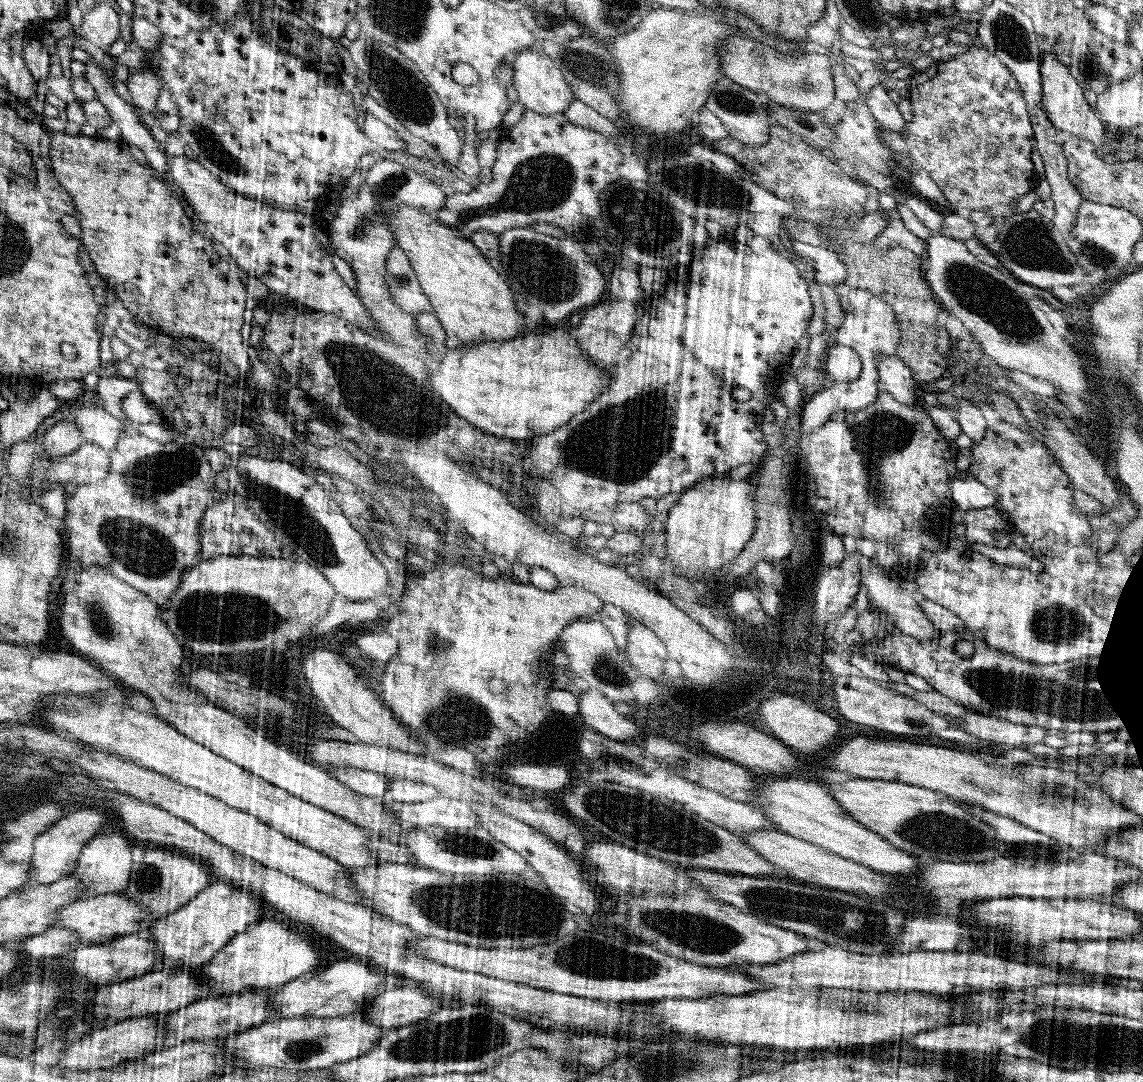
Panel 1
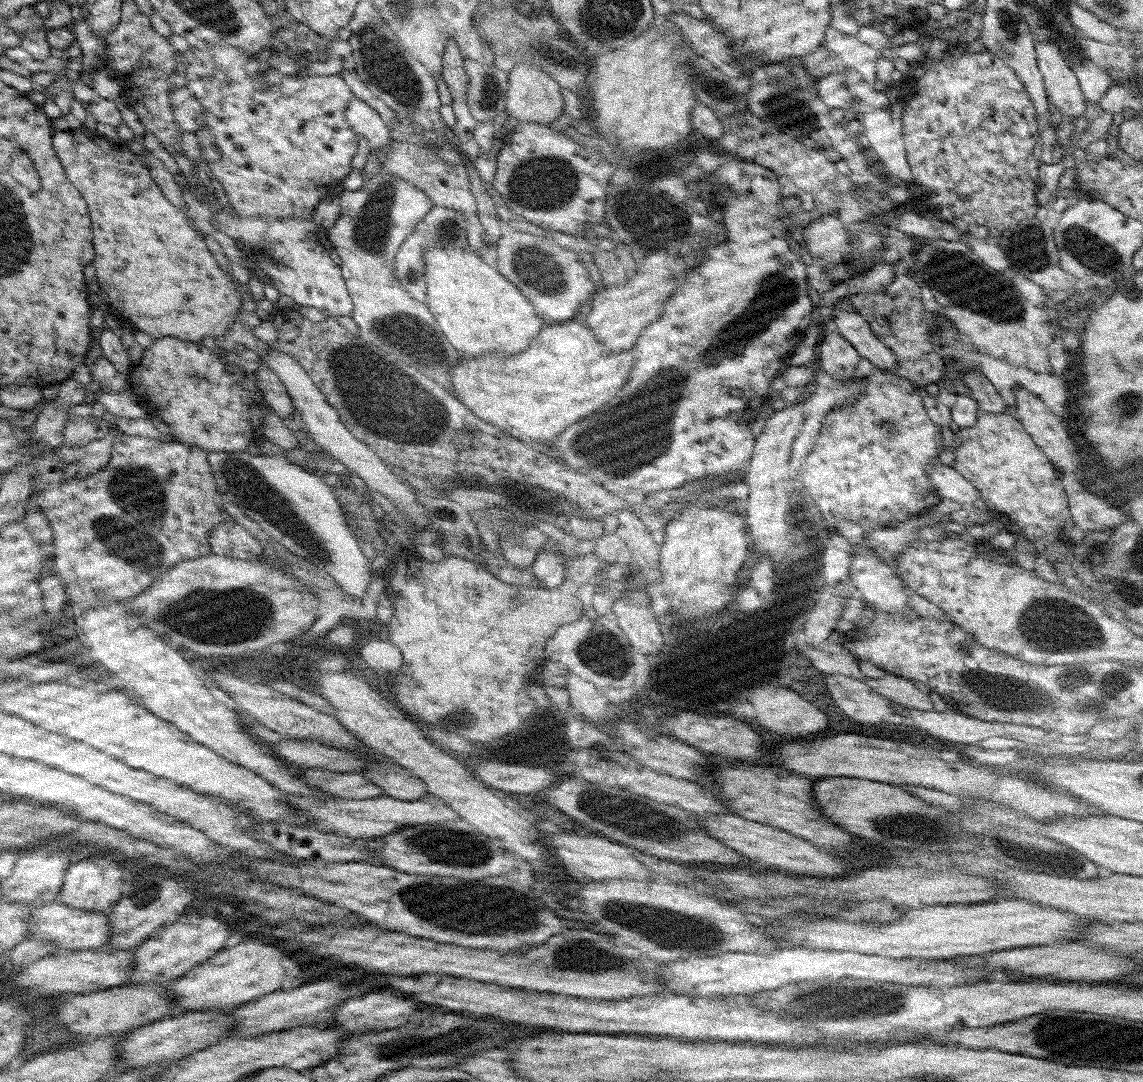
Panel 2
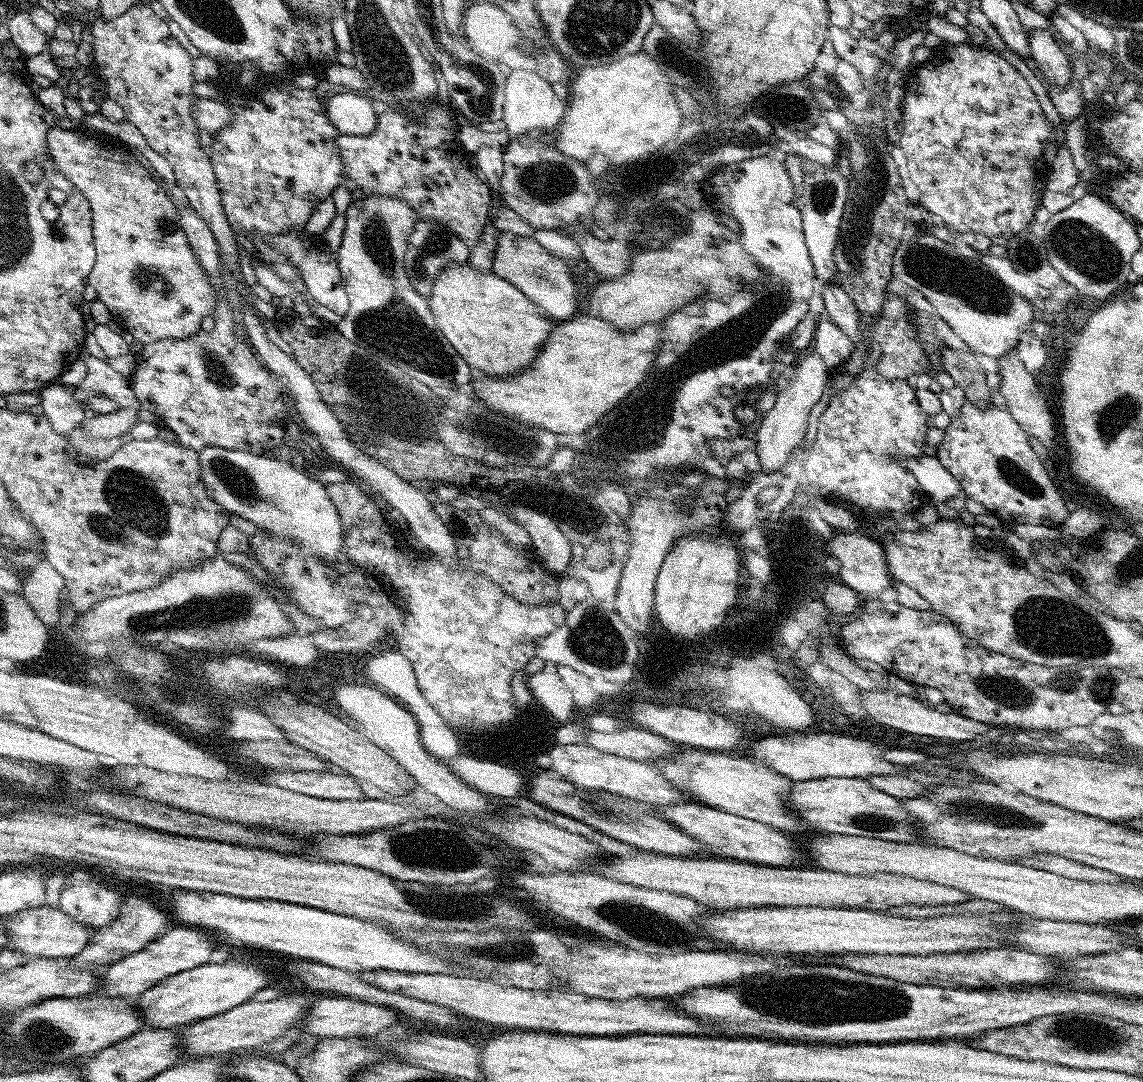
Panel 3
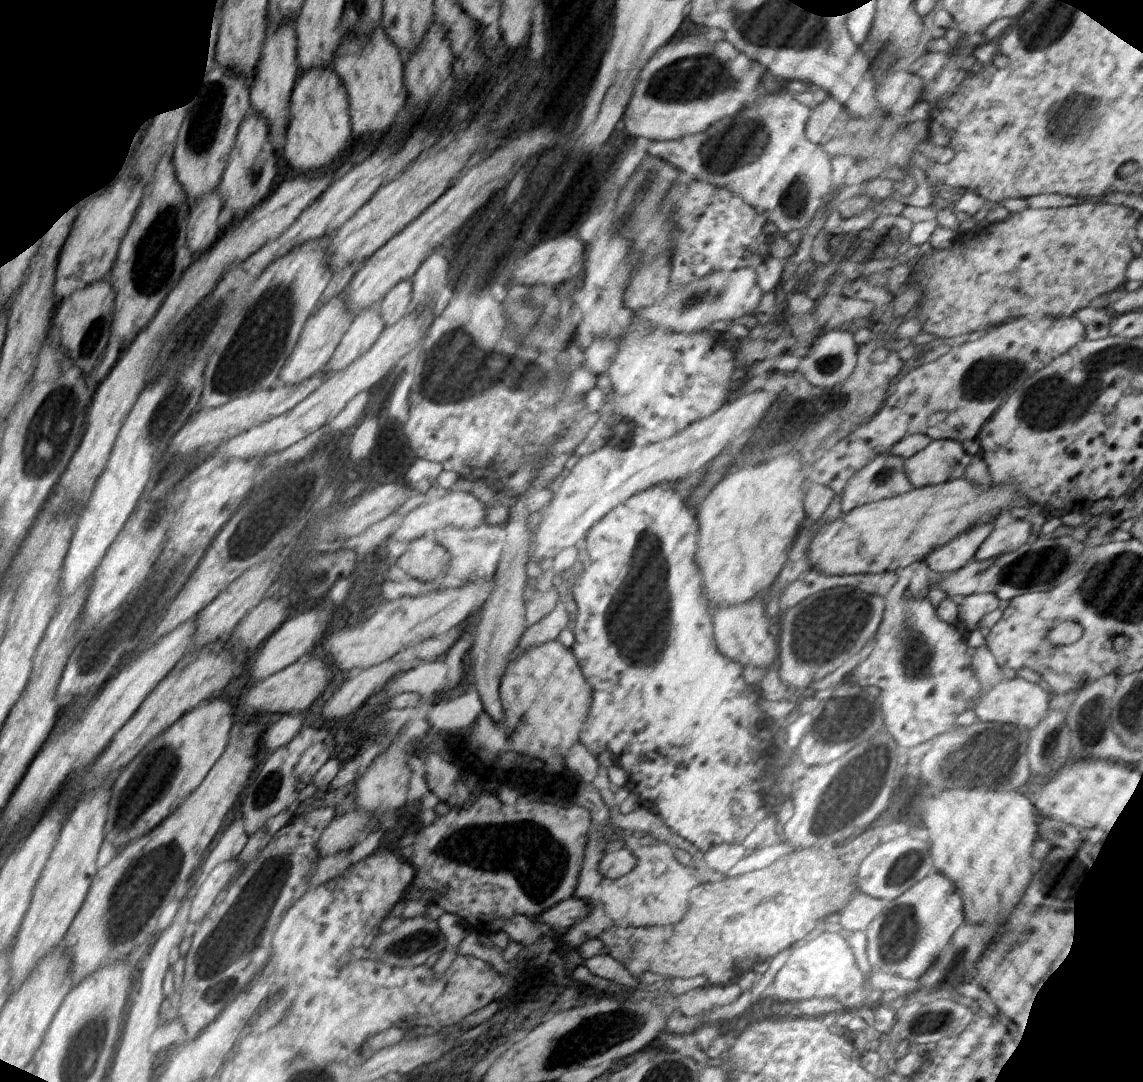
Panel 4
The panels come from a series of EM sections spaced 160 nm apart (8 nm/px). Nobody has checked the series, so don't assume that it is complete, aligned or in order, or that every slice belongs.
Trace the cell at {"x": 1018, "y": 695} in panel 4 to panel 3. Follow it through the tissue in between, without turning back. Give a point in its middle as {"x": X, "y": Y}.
{"x": 529, "y": 102}

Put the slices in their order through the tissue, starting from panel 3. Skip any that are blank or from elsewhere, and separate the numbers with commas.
3, 2, 1, 4

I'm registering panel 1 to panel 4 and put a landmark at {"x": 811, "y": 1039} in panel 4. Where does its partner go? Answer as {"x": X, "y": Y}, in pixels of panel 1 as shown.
{"x": 935, "y": 125}

